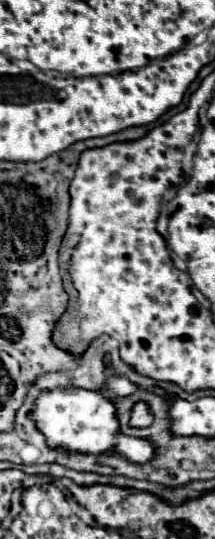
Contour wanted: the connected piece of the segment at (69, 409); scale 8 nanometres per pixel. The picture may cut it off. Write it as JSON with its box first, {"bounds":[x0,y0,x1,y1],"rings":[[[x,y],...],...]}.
{"bounds":[27,371,155,465],"rings":[[[111,371],[107,381],[99,389],[81,389],[81,387],[57,387],[49,391],[41,391],[35,399],[35,409],[27,415],[35,427],[45,435],[47,445],[51,449],[73,451],[83,455],[101,455],[111,453],[125,457],[135,465],[145,465],[155,459],[155,445],[149,439],[129,437],[119,433],[117,407],[111,397],[129,397],[139,387],[129,379]]]}

